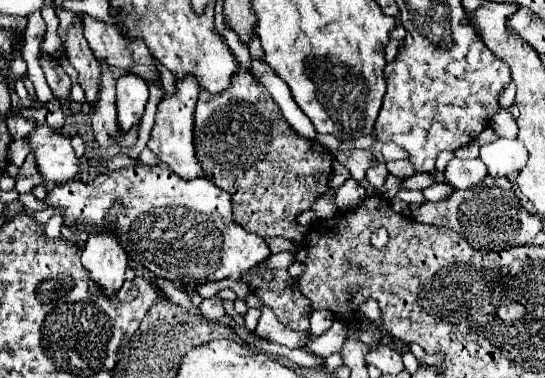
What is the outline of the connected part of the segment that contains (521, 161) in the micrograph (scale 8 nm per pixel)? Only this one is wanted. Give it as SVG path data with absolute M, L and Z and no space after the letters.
M496 139L480 149L480 159L488 167L488 175L508 177L526 165L528 151L518 139Z

